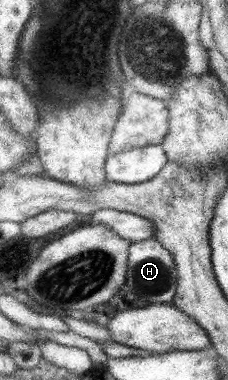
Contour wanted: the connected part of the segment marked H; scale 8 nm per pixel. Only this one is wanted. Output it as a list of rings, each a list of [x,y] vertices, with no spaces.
[[[154,237],[148,240],[131,242],[128,246],[128,258],[126,258],[126,274],[124,284],[129,292],[144,298],[146,304],[166,303],[170,304],[176,288],[177,270],[172,261],[172,255],[164,249]]]

